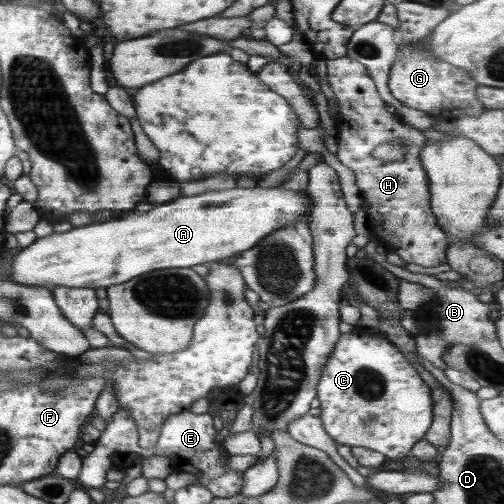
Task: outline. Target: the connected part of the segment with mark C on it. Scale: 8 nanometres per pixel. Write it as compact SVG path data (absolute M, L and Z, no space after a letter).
M357 325L350 332L341 333L336 341L322 369L316 392L324 430L338 445L364 446L395 461L411 454L412 447L423 440L433 421L431 388L422 380L416 368L394 343L387 338L374 337L371 331Z

